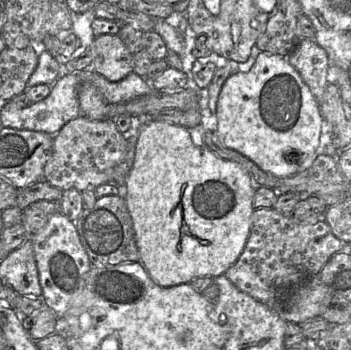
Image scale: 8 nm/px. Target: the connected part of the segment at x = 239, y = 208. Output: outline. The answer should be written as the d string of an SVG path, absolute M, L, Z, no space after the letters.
M137 120L134 162L122 188L140 262L159 286L224 275L241 255L255 210L254 182L238 163L218 157L206 145L196 146L187 128L164 121Z

